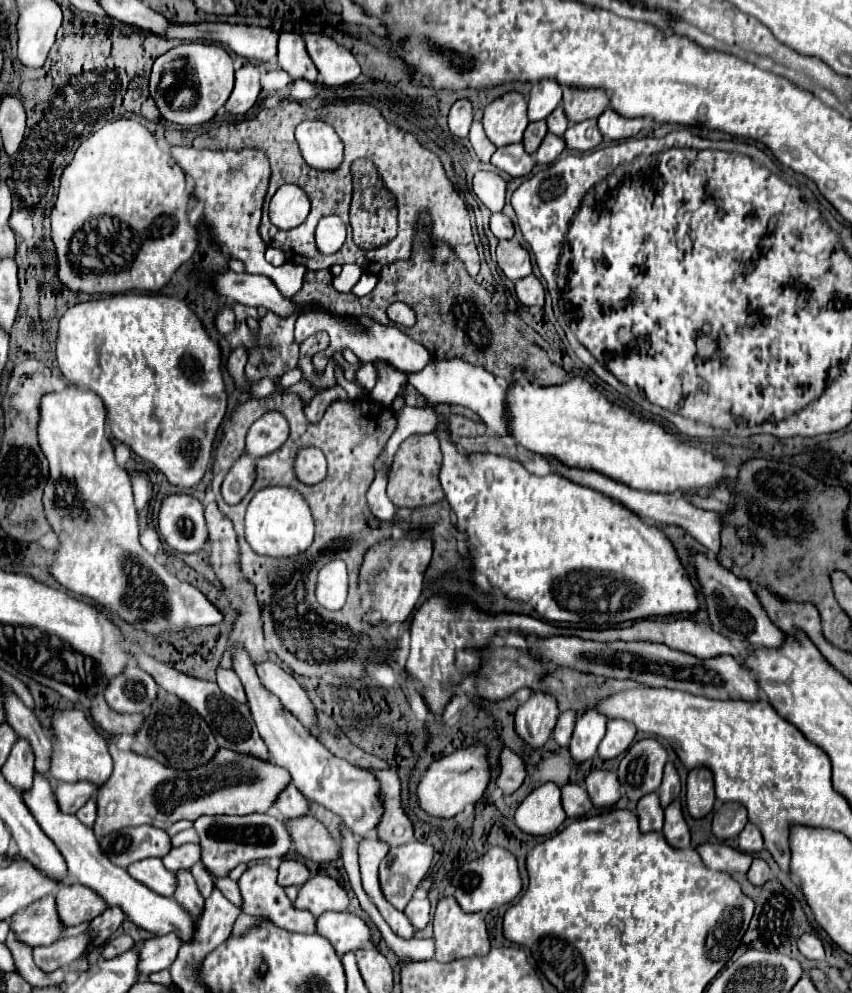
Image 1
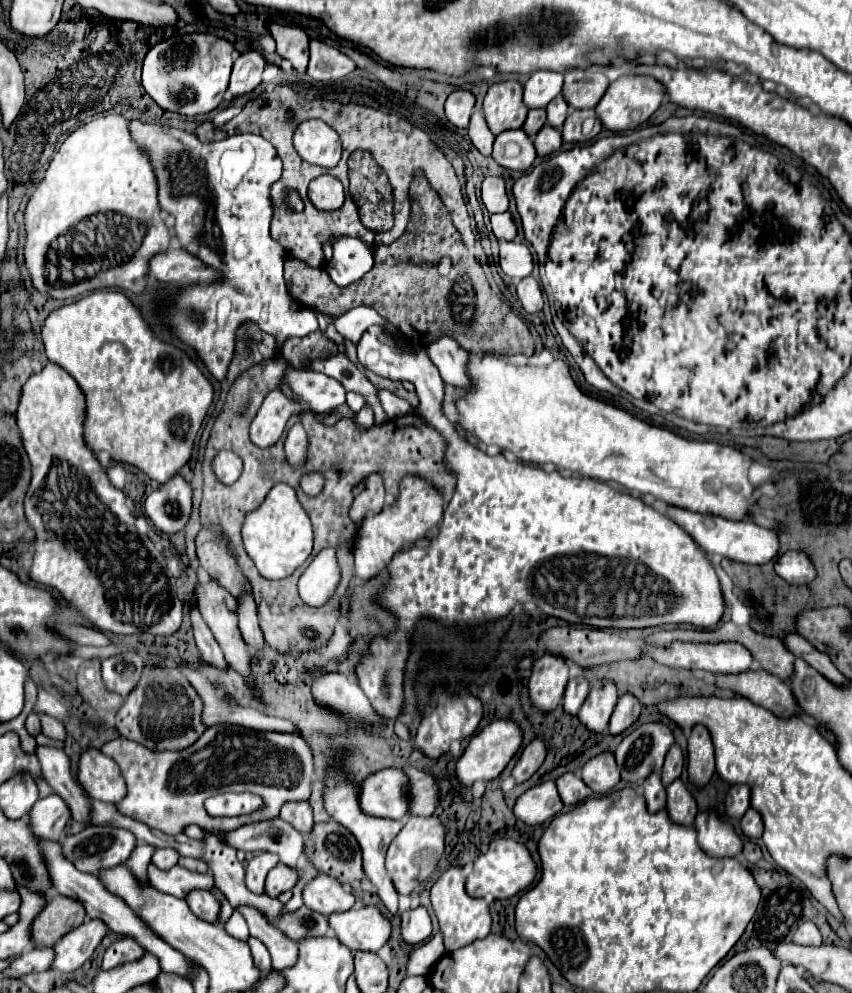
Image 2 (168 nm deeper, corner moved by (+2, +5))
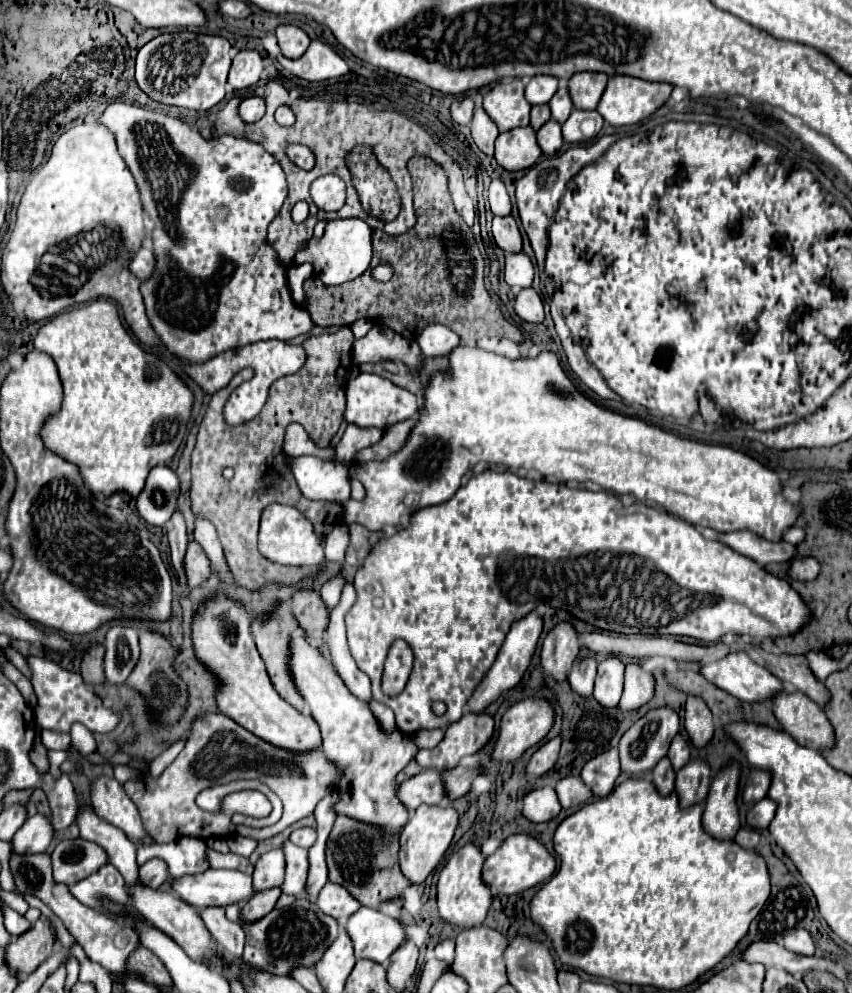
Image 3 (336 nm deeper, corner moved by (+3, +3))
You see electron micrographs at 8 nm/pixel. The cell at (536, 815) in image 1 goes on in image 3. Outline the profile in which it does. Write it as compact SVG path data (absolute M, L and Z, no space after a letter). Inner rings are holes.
M544 786L538 790L532 790L524 796L522 800L522 814L530 820L530 822L548 822L552 818L558 816L558 812L562 810L556 792L552 786Z

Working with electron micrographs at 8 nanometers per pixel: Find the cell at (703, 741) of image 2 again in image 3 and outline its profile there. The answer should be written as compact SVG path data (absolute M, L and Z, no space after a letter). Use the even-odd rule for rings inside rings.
M688 698L686 702L686 718L684 728L688 732L690 742L700 750L704 748L714 734L714 722L708 706L700 698Z

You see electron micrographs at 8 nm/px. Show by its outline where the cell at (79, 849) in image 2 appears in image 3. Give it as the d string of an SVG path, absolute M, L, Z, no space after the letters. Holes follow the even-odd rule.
M84 838L62 840L54 848L54 880L68 886L98 872L104 864L108 864L106 850L102 850L102 846L96 842Z

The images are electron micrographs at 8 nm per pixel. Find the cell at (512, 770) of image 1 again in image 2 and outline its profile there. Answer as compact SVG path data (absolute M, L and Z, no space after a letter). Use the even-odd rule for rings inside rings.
M533 740L531 744L527 744L521 758L519 758L519 762L513 768L513 778L517 782L529 780L539 770L545 756L547 756L547 746L545 746L543 740Z

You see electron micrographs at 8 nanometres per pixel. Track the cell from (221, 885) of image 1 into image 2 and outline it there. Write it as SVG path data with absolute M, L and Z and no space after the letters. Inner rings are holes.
M239 906L237 910L245 916L251 936L259 938L267 946L267 950L271 954L271 964L273 964L275 970L295 966L295 962L297 962L297 944L293 940L289 940L281 930L271 926L265 920L265 916L261 912L257 912L255 908Z

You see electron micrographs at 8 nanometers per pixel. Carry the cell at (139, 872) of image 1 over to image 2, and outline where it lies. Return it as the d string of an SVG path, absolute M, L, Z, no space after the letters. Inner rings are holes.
M149 866L149 882L155 890L163 894L171 894L175 898L185 898L193 890L213 890L215 878L213 872L191 872L181 866L173 866L171 870L159 870Z

